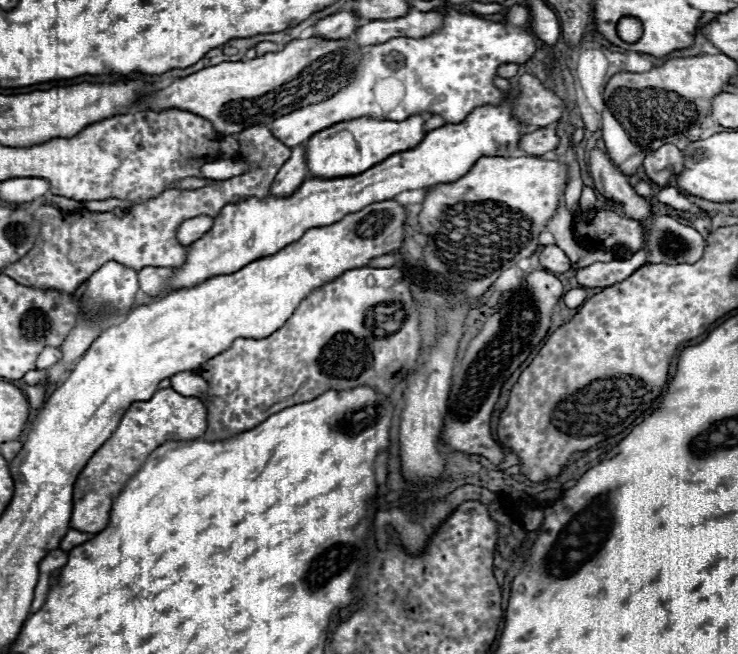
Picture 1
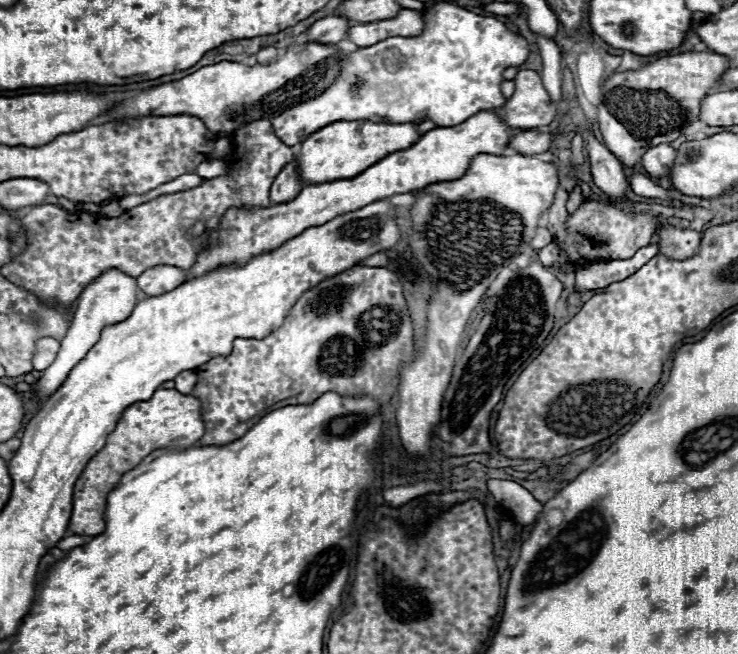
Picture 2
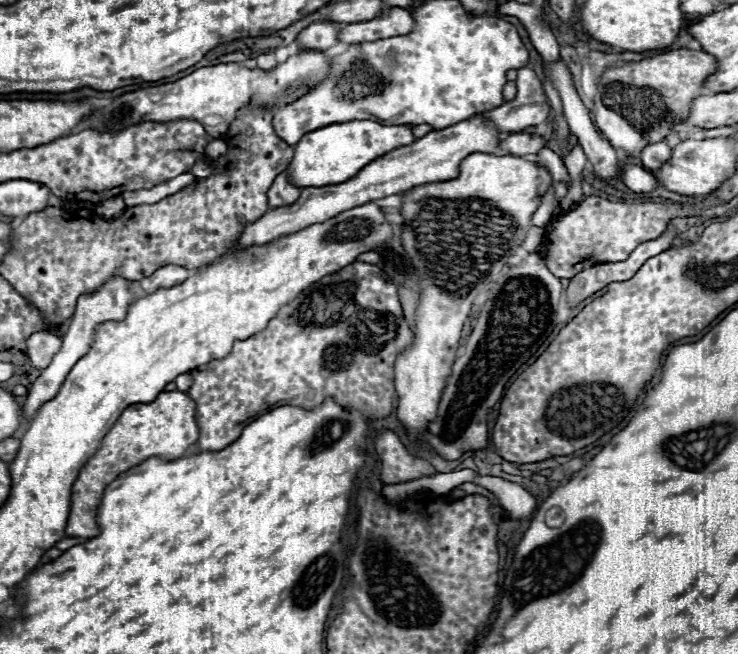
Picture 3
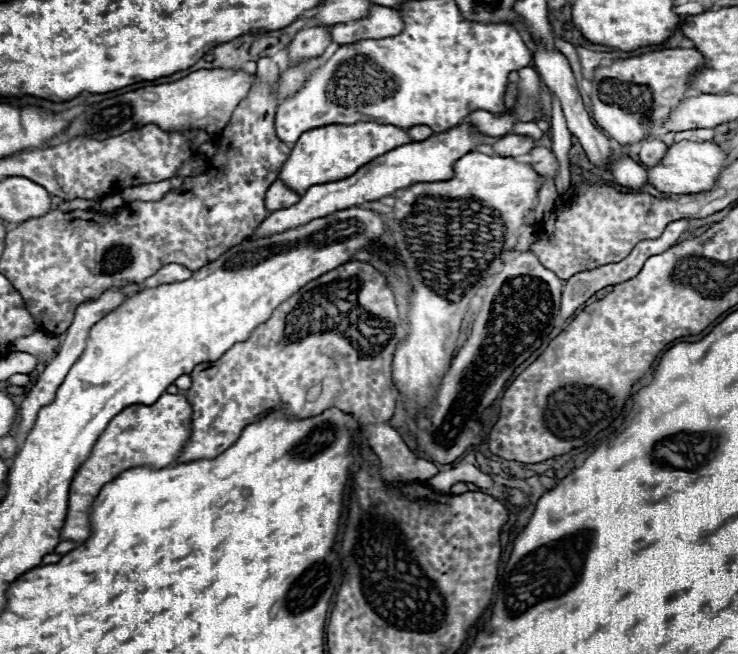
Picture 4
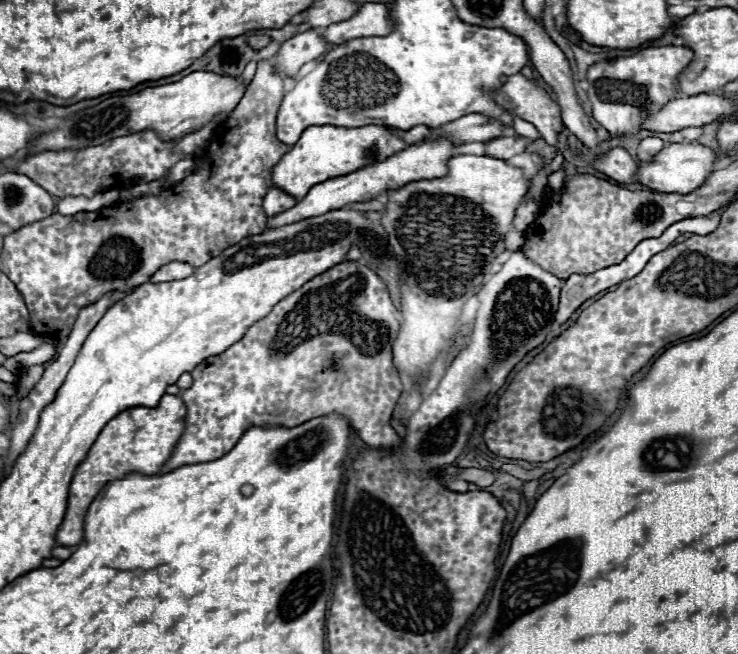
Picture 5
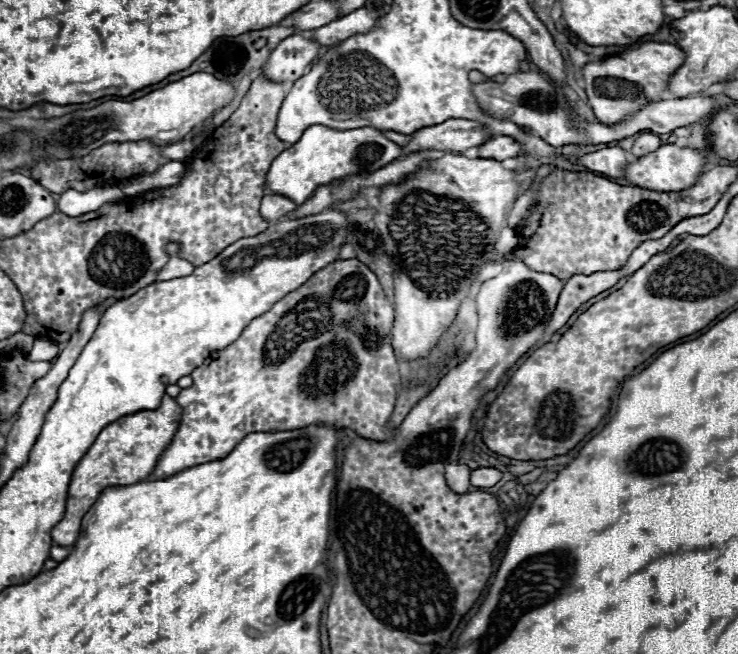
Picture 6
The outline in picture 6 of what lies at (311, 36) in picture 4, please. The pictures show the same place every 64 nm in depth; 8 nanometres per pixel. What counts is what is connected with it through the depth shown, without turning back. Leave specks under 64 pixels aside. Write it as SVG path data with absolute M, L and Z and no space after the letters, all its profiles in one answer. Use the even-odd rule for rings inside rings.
M294 34L272 50L262 66L262 76L270 82L296 82L304 74L304 68L316 58L318 50L320 46L314 40Z

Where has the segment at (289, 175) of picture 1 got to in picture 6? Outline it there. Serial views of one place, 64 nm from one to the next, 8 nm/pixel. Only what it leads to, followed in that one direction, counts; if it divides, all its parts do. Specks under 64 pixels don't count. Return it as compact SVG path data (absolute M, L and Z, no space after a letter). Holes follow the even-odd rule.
M266 194L262 198L262 206L260 206L260 214L268 222L276 222L294 210L296 210L296 204L280 194Z

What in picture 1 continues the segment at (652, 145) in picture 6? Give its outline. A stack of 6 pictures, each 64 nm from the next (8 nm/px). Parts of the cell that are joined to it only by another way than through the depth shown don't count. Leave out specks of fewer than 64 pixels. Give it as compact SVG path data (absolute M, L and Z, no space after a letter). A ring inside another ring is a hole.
M664 144L658 150L648 152L644 158L646 176L658 188L664 188L676 174L682 172L682 168L682 152L674 144Z

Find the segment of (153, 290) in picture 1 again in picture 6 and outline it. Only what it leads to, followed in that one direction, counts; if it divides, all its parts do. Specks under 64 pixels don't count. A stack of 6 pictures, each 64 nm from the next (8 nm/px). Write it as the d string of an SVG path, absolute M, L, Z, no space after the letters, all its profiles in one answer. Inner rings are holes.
M172 256L170 262L158 272L158 280L172 280L176 276L188 276L188 272L194 272L194 264L190 264L188 260L184 258L178 258L178 256Z

